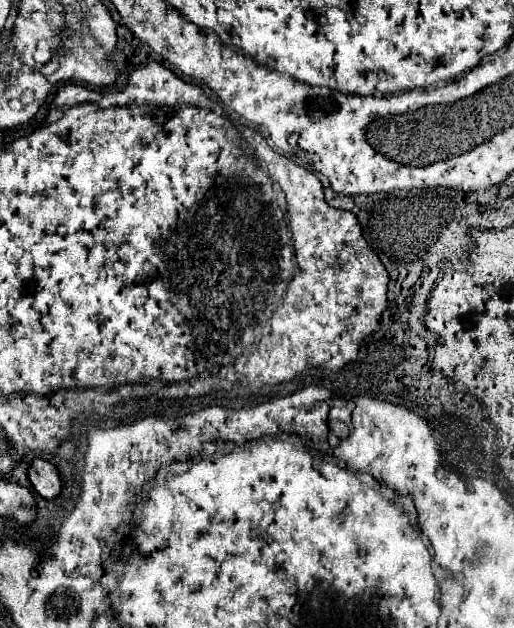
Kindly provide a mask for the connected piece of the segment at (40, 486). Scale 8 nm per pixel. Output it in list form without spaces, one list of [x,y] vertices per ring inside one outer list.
[[[34,458],[28,468],[28,480],[32,482],[34,490],[44,498],[54,498],[60,494],[62,482],[54,464],[42,458]]]

